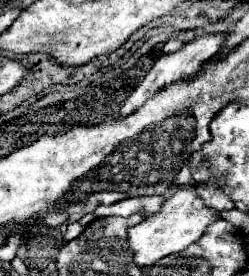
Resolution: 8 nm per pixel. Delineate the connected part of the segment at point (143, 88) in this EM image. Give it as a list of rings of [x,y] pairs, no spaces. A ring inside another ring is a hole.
[[[222,33],[222,35],[202,35],[202,37],[198,37],[196,41],[192,41],[192,43],[186,43],[180,51],[176,51],[176,53],[172,53],[172,55],[164,55],[164,57],[160,57],[156,63],[154,63],[154,67],[148,71],[148,75],[142,79],[142,83],[132,91],[132,95],[124,101],[124,105],[120,107],[120,117],[128,117],[130,113],[134,113],[136,109],[140,109],[148,99],[152,99],[160,89],[164,89],[164,87],[168,87],[168,85],[172,85],[172,83],[176,83],[176,81],[186,81],[186,79],[192,79],[200,69],[202,69],[202,65],[206,63],[206,61],[210,61],[216,53],[218,53],[218,49],[222,47],[222,43],[224,43],[224,37],[226,37],[226,33]]]

